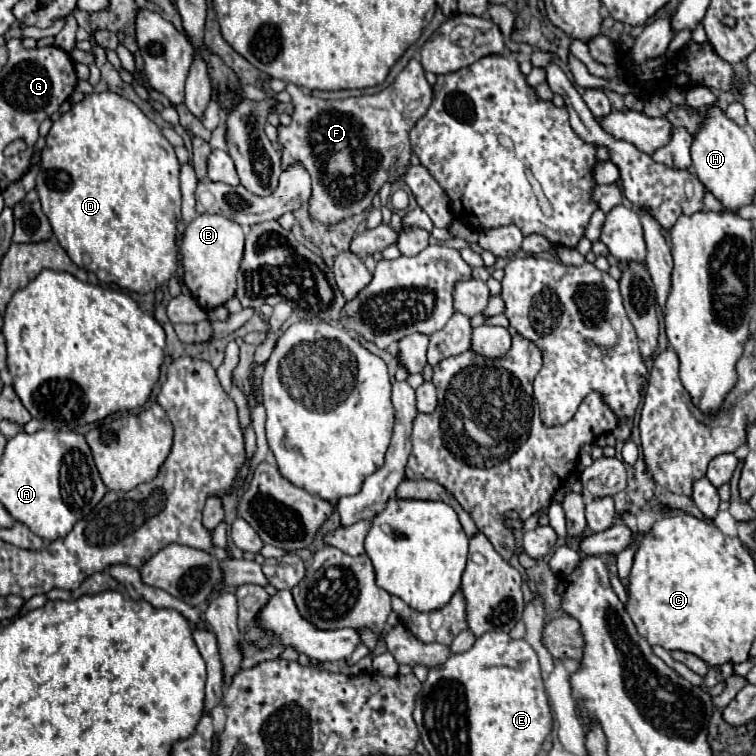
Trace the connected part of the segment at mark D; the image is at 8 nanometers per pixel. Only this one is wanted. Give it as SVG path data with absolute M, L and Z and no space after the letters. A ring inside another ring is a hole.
M111 91L91 93L83 101L75 103L59 119L55 119L53 127L47 135L47 145L45 145L43 155L41 155L41 169L37 173L37 193L39 193L41 205L43 205L43 213L49 217L51 229L53 229L59 245L67 251L67 255L71 257L71 261L77 267L81 267L89 273L95 273L103 283L115 283L117 287L129 289L135 293L149 293L161 285L165 285L169 281L169 277L177 271L177 247L175 247L177 229L175 229L175 225L177 225L177 217L181 217L179 161L175 157L171 143L161 135L161 129L149 117L145 117L135 103L131 103L131 101L119 97L117 93L111 93Z

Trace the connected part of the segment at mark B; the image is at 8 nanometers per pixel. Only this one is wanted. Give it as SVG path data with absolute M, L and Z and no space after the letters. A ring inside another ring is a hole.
M197 215L181 235L181 265L183 265L183 283L195 297L201 309L213 311L225 305L235 295L235 279L239 271L239 263L243 259L245 235L239 223L223 217L223 215Z

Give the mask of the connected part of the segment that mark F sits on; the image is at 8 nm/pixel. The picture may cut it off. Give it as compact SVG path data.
M417 57L409 61L409 65L397 75L397 79L375 95L349 97L343 101L325 101L311 95L305 95L297 85L287 85L287 93L293 101L293 121L283 127L277 125L277 141L281 143L281 169L293 167L301 163L311 175L311 199L309 199L309 217L313 221L323 223L325 227L333 227L339 221L359 215L371 207L373 197L381 191L385 183L397 183L403 177L403 171L411 165L411 127L427 113L427 107L433 99L433 87L425 79L425 71Z

